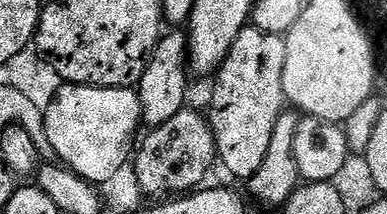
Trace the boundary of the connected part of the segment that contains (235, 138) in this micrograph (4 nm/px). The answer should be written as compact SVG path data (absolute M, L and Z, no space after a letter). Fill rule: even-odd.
M254 25L243 28L233 41L226 61L214 76L215 92L211 95L209 122L215 135L218 162L227 166L231 175L246 181L261 169L269 140L273 137L273 125L285 110L283 74L287 40L282 35L270 35L258 31Z

